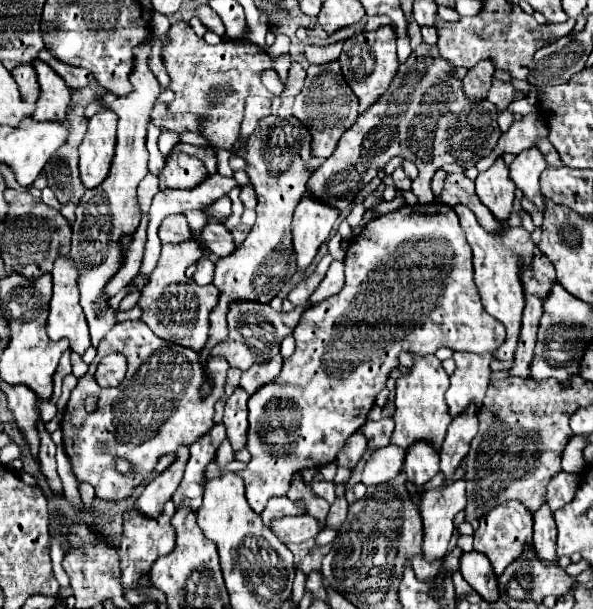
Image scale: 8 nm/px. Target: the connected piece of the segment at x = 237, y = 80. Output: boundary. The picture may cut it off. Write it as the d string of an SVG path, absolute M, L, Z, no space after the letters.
M178 21L168 31L170 43L164 49L164 67L172 79L170 89L176 99L170 111L206 115L210 133L202 133L218 149L232 149L238 139L240 123L244 117L244 103L250 95L266 95L260 75L266 69L266 53L250 41L222 41L208 45L200 39L186 21Z

